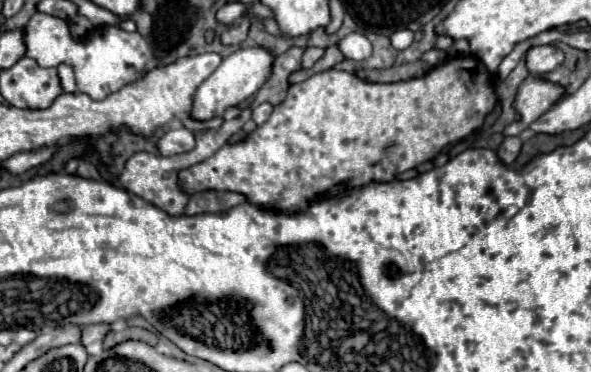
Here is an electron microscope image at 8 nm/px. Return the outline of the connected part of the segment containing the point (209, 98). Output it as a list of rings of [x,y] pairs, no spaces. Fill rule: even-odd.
[[[265,47],[239,49],[233,55],[225,57],[223,63],[217,67],[217,71],[213,71],[205,79],[205,83],[201,83],[201,87],[195,91],[195,95],[193,95],[193,117],[199,121],[205,121],[205,119],[223,115],[225,109],[235,107],[241,101],[255,95],[271,77],[273,61],[275,61],[275,57],[273,57],[271,49],[265,49]]]

